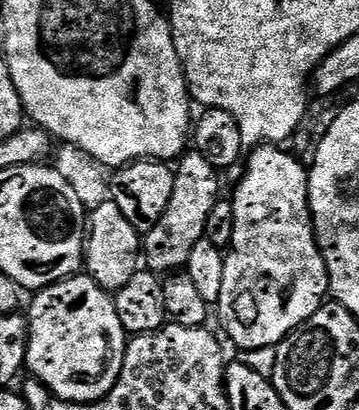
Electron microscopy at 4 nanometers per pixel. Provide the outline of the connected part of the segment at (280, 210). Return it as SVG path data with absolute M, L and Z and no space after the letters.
M276 144L257 146L247 158L248 171L237 184L236 195L230 198L234 204L234 236L224 260L222 296L218 303L224 330L241 351L279 346L283 338L325 305L330 294L328 269L316 242L308 207L308 166Z

